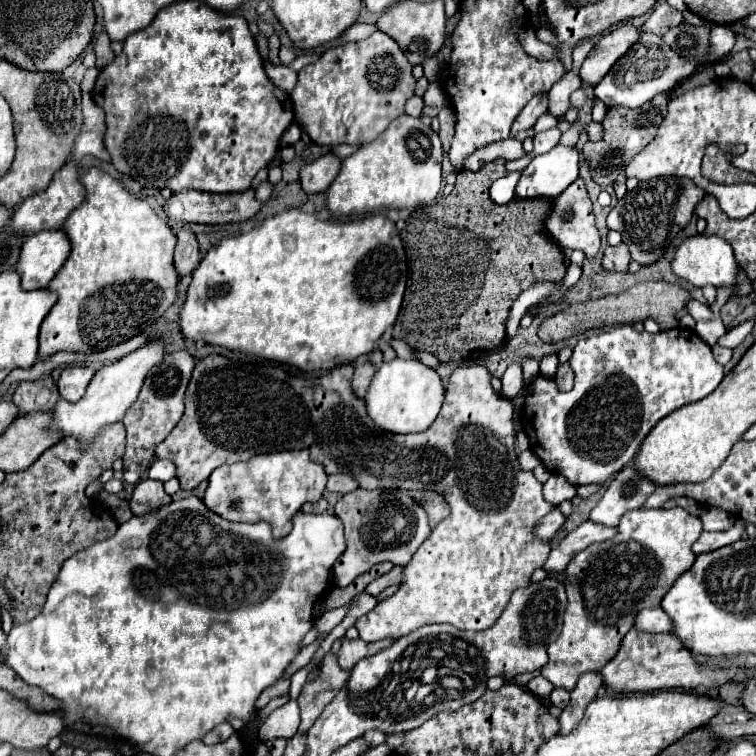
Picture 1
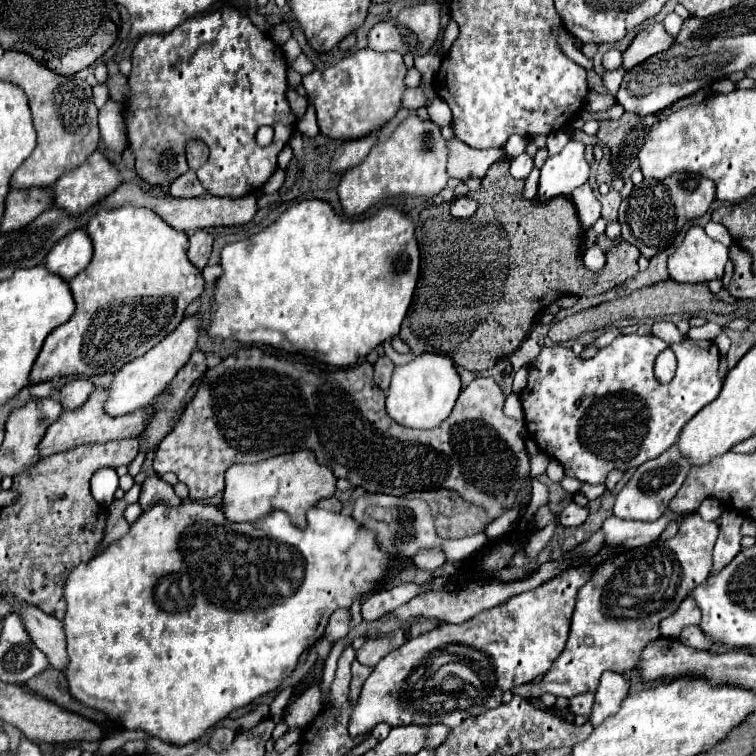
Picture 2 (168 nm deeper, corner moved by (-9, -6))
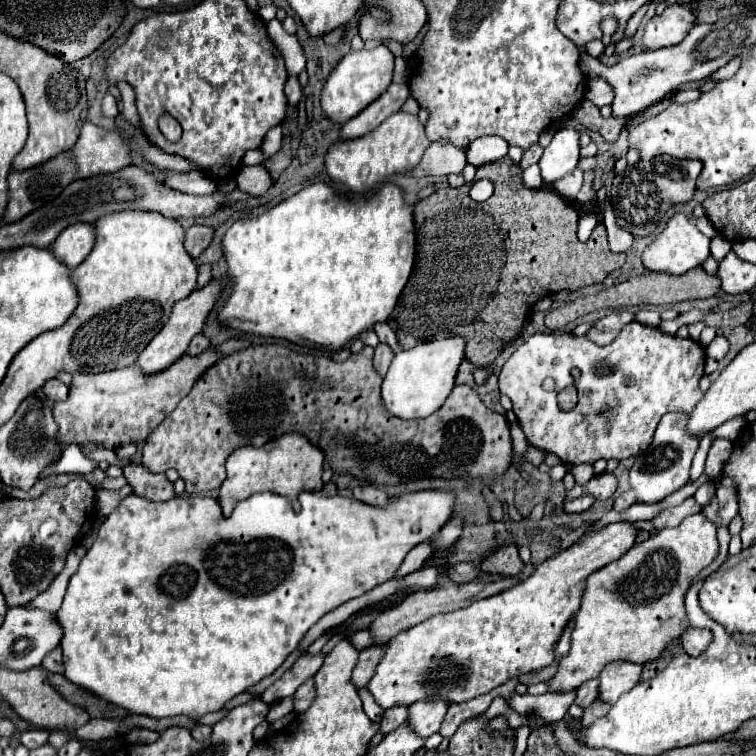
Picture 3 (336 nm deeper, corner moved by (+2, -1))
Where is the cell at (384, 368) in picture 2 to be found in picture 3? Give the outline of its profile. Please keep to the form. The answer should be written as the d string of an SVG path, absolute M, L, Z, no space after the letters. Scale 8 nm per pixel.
M380 342L380 344L376 346L376 352L374 352L374 368L378 370L380 376L386 376L386 370L388 370L392 358L394 358L392 348L390 348L388 344L382 344L382 342Z

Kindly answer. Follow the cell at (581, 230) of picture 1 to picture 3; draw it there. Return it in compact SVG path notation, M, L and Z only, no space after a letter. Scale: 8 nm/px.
M576 166L576 170L568 172L568 174L566 174L564 178L560 178L560 180L556 180L556 184L552 184L552 188L554 188L560 196L564 196L564 198L568 198L568 200L574 200L576 194L578 194L578 190L582 188L582 170Z

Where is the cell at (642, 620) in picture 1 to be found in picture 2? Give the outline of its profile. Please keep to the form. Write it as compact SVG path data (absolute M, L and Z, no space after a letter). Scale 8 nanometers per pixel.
M697 625L685 627L681 631L681 635L679 635L679 641L685 643L685 645L689 645L689 647L697 647L697 649L705 649L705 651L711 649L711 643L713 643L707 635L703 635L703 631Z

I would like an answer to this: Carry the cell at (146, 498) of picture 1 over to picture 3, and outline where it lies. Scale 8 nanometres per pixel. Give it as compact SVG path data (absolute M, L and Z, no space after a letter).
M126 464L124 476L134 488L134 494L146 500L170 500L176 496L172 482L164 474L152 474L142 464Z

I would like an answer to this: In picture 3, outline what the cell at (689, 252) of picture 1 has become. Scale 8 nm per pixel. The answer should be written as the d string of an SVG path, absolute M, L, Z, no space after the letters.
M674 214L666 228L656 236L656 240L652 244L646 246L646 250L642 252L642 264L646 270L652 272L668 272L668 274L684 274L696 266L700 266L710 254L710 238L706 238L694 224L692 218L684 216L684 214Z

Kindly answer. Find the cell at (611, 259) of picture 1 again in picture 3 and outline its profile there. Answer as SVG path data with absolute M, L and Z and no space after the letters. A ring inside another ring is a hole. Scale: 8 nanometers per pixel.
M504 156L492 164L478 168L476 178L490 178L494 182L494 194L486 202L474 202L468 196L470 184L464 184L460 188L438 190L414 206L416 264L400 296L400 312L392 312L388 318L388 324L396 332L402 348L412 348L424 340L462 336L466 338L466 360L478 366L490 366L500 356L504 346L520 336L528 312L540 298L556 294L560 290L574 292L584 286L598 284L610 272L622 268L626 254L610 252L604 224L598 224L592 236L586 242L581 242L576 236L576 208L560 198L560 194L556 194L552 188L526 188L522 182L522 172L518 170L512 174L510 166L512 160ZM494 250L506 254L506 262L500 258L492 260ZM504 266L508 266L510 274L502 272ZM472 278L474 282L480 282L472 286Z

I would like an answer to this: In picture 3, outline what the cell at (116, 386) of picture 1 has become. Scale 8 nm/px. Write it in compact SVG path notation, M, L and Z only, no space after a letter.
M210 280L204 288L198 288L194 290L188 298L184 300L178 300L172 308L172 314L170 314L170 320L164 324L164 328L152 338L152 342L144 348L144 352L138 356L136 364L146 372L146 374L156 374L160 370L166 370L172 362L176 362L180 356L184 356L190 340L202 332L204 324L206 324L206 318L208 314L212 312L214 304L218 302L222 294L222 284L220 280Z

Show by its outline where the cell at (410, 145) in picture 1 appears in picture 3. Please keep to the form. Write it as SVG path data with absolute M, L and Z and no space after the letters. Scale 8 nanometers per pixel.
M396 112L384 120L376 130L358 138L358 140L338 140L328 148L324 158L326 172L334 182L348 186L352 192L366 192L378 182L388 180L392 174L404 174L408 168L414 168L424 150L430 146L430 140L424 134L424 124L418 116L408 112Z

